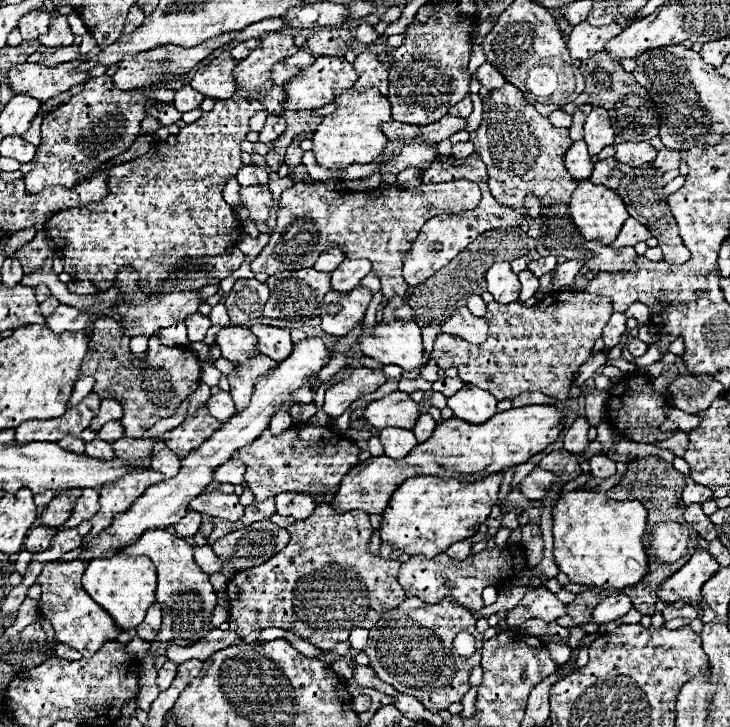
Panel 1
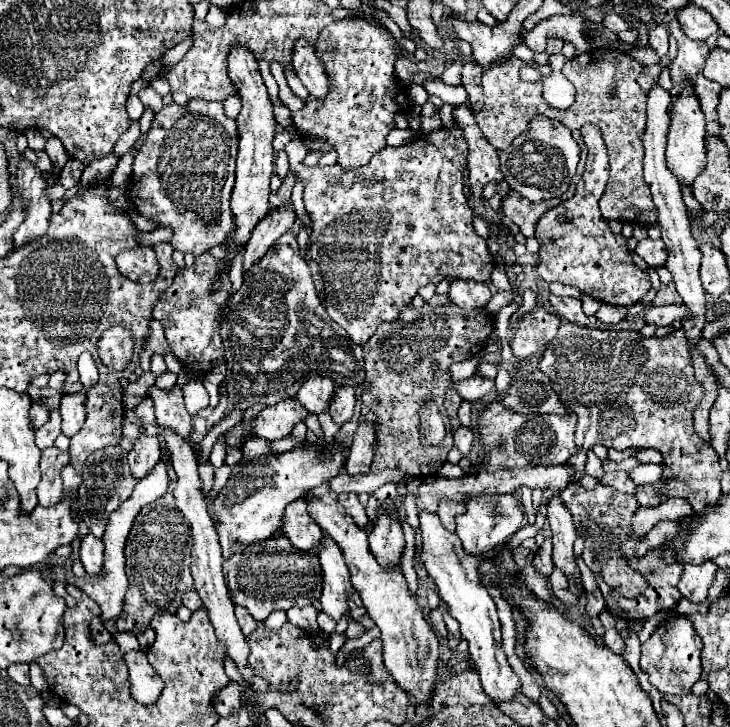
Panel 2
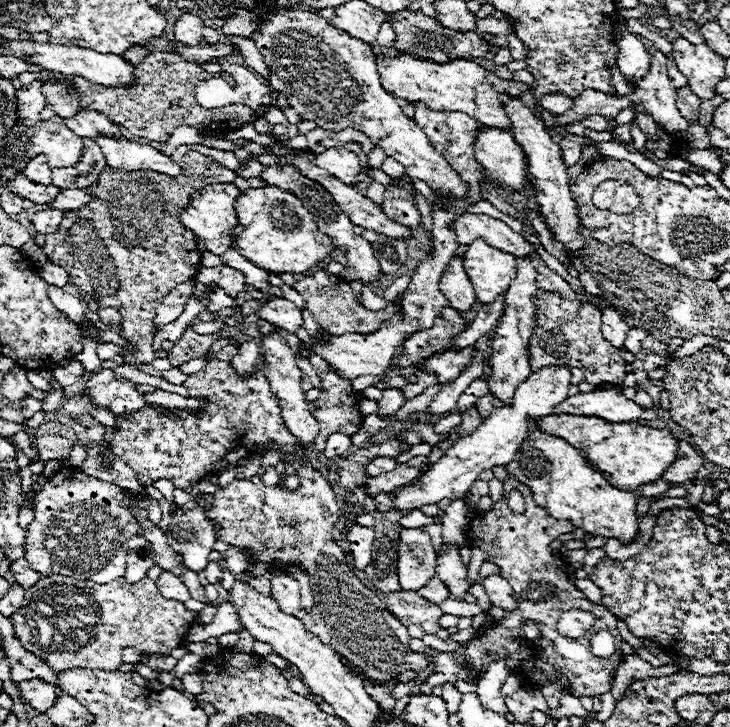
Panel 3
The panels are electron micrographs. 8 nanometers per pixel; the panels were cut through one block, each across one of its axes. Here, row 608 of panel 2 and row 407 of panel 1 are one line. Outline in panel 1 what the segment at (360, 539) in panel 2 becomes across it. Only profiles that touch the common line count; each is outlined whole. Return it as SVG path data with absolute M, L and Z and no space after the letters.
M392 392L380 400L374 400L366 406L364 418L376 428L384 430L384 426L404 426L404 430L412 430L420 416L420 404L414 402L406 392Z

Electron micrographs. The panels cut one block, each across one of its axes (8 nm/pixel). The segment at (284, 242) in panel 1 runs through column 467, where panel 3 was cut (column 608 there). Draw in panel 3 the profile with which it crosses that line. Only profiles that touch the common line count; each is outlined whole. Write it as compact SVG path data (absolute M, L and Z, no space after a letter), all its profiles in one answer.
M620 180L602 182L596 188L592 202L602 210L610 210L614 214L632 214L642 204L636 190Z

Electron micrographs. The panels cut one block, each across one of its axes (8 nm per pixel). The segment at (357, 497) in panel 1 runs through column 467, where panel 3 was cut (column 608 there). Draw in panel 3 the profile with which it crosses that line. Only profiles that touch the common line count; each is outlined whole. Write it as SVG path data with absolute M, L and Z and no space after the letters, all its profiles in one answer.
M550 414L536 418L536 430L550 436L562 438L568 444L580 448L586 458L622 490L636 490L642 484L658 482L666 468L676 460L678 440L668 430L656 430L650 426L640 426L638 422L606 422L596 416L572 416L572 414Z

